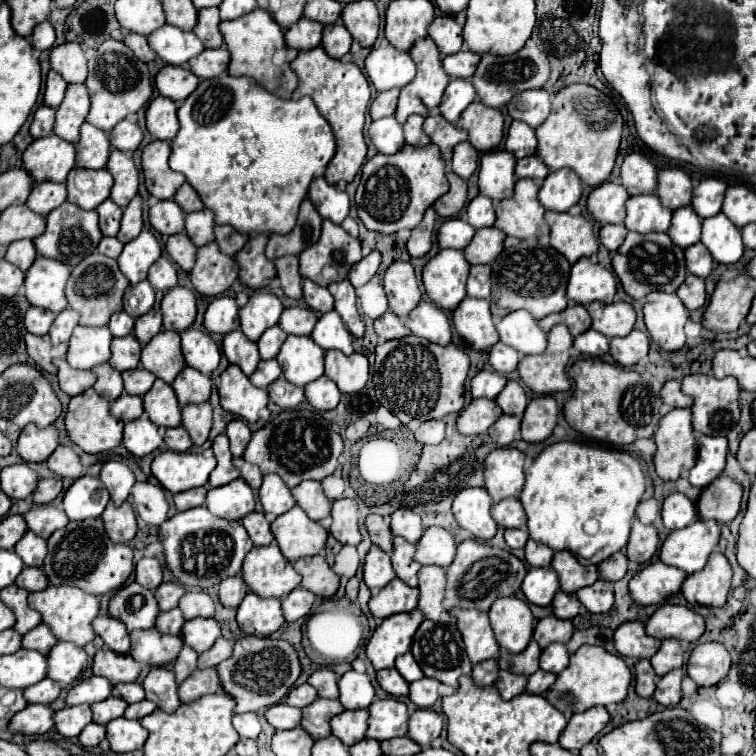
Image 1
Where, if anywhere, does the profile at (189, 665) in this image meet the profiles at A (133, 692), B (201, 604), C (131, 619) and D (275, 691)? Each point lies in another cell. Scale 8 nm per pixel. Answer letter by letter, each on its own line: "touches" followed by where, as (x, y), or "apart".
A: apart
B: apart
C: apart
D: apart

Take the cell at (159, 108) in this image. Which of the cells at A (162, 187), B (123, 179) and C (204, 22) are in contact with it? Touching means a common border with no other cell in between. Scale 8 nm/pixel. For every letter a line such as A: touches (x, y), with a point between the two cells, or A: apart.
A: touches (161, 139)
B: apart
C: apart

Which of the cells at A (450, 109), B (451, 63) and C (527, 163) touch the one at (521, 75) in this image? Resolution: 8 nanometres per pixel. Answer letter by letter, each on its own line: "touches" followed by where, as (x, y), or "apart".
A: touches (474, 88)
B: touches (476, 66)
C: apart

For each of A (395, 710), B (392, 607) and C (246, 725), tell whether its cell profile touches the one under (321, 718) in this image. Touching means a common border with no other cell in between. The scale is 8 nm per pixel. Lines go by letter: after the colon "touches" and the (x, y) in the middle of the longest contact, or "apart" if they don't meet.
A: apart
B: apart
C: apart

